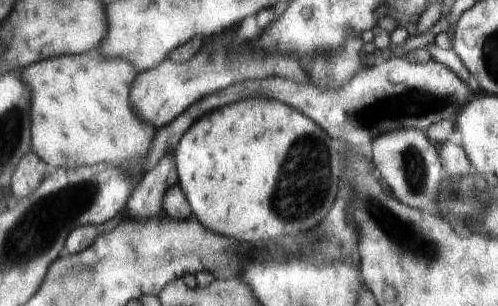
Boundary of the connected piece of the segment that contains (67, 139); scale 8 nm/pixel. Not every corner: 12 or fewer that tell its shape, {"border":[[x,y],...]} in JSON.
{"border":[[100,48],[37,62],[33,150],[142,173],[139,70]]}

